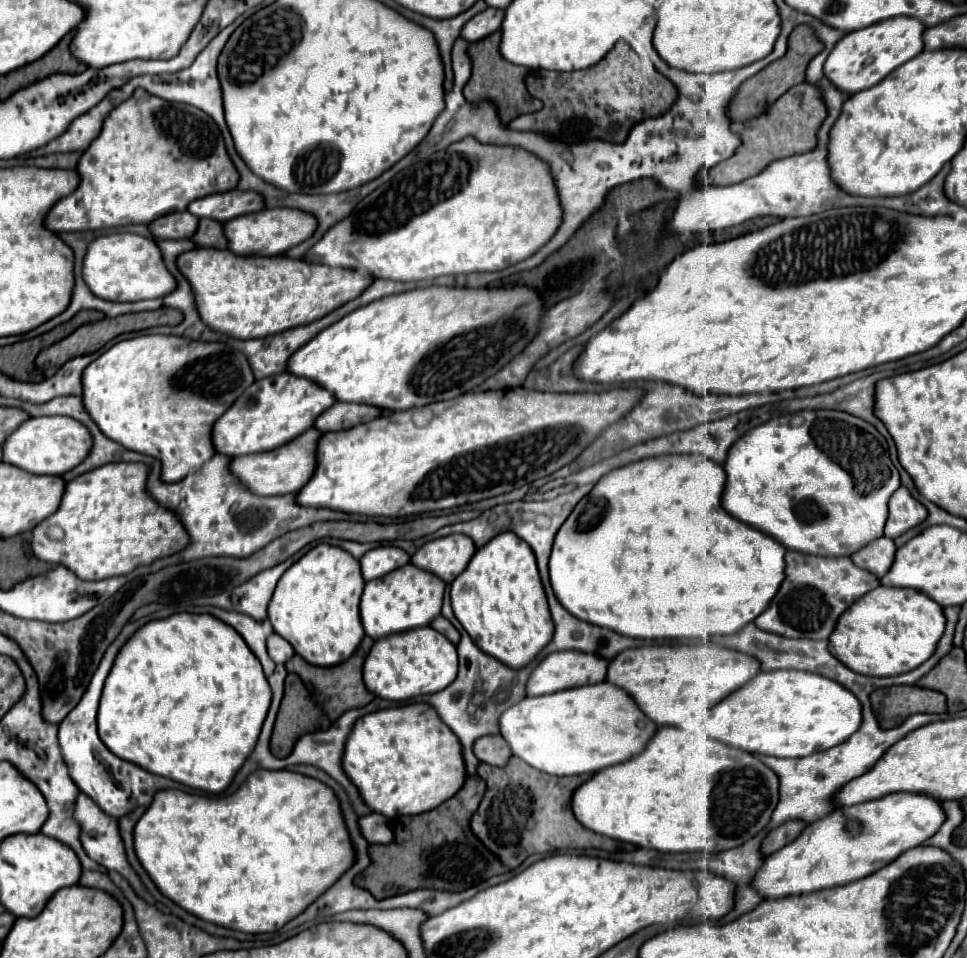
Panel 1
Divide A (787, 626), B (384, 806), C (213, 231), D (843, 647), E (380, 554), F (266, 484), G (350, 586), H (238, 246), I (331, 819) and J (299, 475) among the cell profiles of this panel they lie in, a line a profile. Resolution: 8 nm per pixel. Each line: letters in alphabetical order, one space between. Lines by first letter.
A
B
C
D
E
F J
G
H
I

